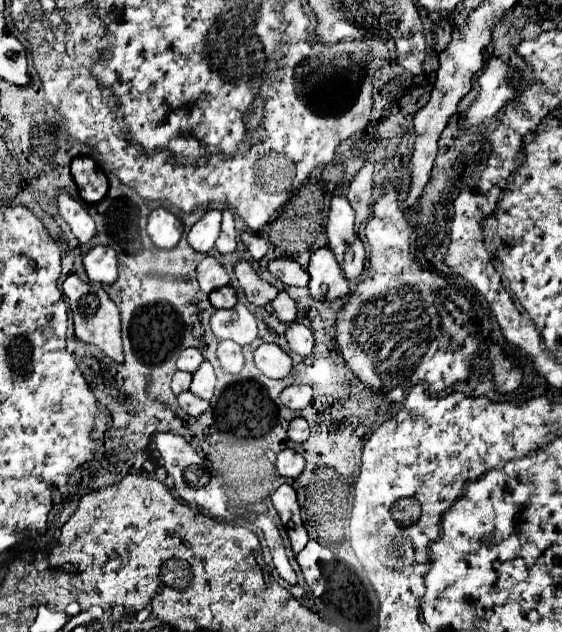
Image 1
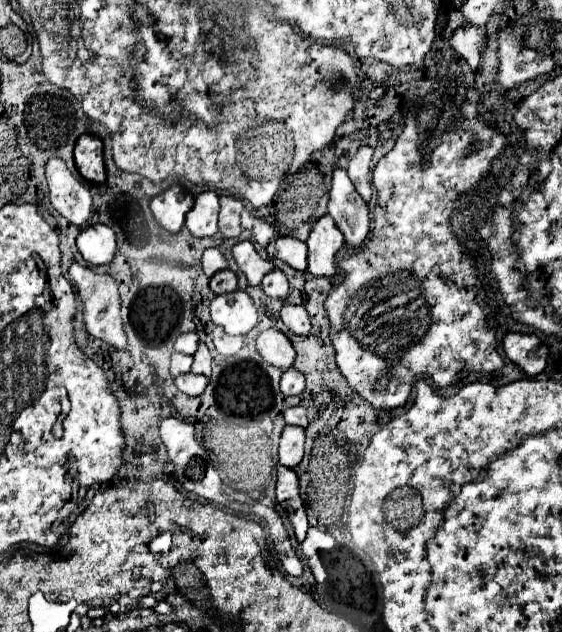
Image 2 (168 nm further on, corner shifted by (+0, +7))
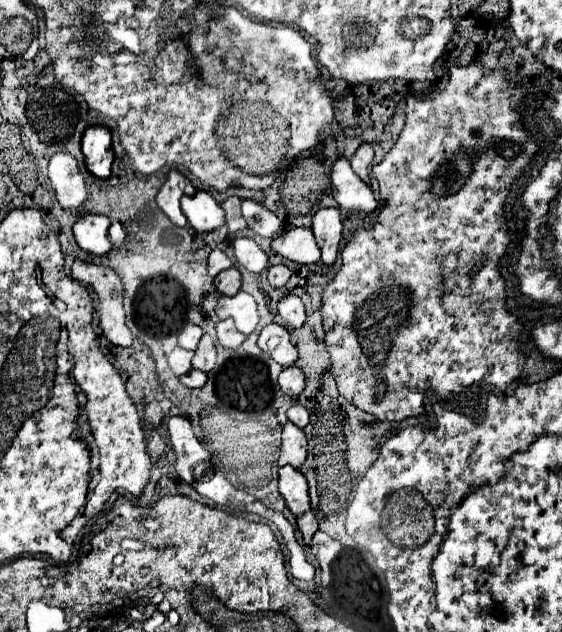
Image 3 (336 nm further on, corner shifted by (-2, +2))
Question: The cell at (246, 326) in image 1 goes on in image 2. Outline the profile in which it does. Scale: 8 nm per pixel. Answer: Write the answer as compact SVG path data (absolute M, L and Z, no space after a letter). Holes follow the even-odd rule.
M233 291L229 295L219 295L211 301L211 321L221 325L229 335L247 335L257 325L257 309L245 291Z

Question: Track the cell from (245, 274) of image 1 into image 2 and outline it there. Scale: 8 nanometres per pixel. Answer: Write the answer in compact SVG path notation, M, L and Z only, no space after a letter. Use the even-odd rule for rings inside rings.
M249 241L237 243L237 245L233 247L233 257L235 257L239 269L245 273L249 285L253 285L253 287L261 285L263 277L265 277L269 271L275 269L275 265L273 265L271 261L265 261L265 259L259 257L259 253L257 253L255 247L253 247L253 243L249 243Z

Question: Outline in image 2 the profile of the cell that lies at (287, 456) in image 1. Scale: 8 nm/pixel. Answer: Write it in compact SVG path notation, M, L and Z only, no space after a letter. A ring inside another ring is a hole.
M287 425L279 441L279 463L289 469L297 467L303 459L303 441L305 441L305 431L301 427Z

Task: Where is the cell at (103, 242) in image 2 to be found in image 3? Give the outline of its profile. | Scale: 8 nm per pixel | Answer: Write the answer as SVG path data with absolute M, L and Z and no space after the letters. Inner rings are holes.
M81 214L77 216L75 224L73 224L73 234L77 244L97 256L103 256L111 250L111 242L109 242L109 218L103 214Z

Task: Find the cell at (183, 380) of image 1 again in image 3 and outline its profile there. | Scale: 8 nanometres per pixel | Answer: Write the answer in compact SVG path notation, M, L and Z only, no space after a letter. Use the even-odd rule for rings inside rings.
M175 348L171 354L169 354L169 366L171 370L181 376L185 372L191 370L191 358L193 358L193 352L191 350L185 350L185 348Z

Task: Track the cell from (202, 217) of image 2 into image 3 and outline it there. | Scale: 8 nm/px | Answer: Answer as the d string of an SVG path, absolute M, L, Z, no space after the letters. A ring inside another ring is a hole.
M197 190L195 196L183 196L181 208L197 232L211 232L225 224L223 208L205 190Z

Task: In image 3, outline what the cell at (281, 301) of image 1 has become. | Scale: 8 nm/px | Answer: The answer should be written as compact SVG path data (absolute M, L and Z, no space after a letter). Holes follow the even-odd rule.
M277 264L277 266L271 266L269 268L269 276L267 278L269 278L269 284L271 286L279 288L279 286L285 286L287 284L289 276L291 276L291 270L285 264Z

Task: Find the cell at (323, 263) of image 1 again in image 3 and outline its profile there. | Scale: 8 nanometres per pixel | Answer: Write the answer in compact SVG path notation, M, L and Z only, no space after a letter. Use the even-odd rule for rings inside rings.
M321 208L313 216L313 234L321 248L321 262L333 264L343 238L341 214L337 208Z

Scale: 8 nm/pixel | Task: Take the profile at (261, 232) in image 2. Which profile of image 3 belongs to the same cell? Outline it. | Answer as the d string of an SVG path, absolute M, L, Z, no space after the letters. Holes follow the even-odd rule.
M243 200L243 216L247 220L247 226L259 236L275 238L283 230L283 222L271 210L267 210L261 202Z

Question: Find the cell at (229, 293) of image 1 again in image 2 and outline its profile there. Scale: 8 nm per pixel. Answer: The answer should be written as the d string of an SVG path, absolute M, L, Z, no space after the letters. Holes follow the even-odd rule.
M229 269L213 275L213 279L211 279L211 291L215 295L225 295L225 293L237 291L237 275L233 271L229 271Z

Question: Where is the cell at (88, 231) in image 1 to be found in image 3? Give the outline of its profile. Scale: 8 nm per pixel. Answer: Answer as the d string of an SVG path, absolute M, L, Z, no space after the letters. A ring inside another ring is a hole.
M57 152L49 162L49 180L55 188L57 200L65 210L81 212L83 202L87 200L85 178L79 172L77 160L67 152Z

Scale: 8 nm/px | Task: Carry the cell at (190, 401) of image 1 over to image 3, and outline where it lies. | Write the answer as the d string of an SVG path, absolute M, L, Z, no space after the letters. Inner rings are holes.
M193 368L191 372L187 372L187 374L181 376L181 382L185 386L189 386L189 388L201 388L207 382L207 374L201 372L201 370L197 370L197 368Z

